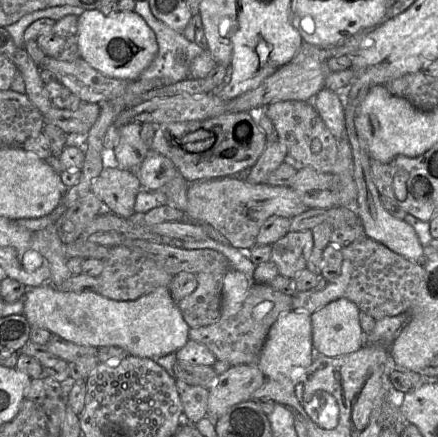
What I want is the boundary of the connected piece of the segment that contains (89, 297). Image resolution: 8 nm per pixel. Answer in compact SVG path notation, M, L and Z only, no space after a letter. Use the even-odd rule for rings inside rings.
M44 284L28 288L23 300L23 315L30 327L46 329L78 345L117 346L128 355L157 359L175 353L189 340L190 327L168 287L158 287L134 301L115 301L97 292L67 292Z

